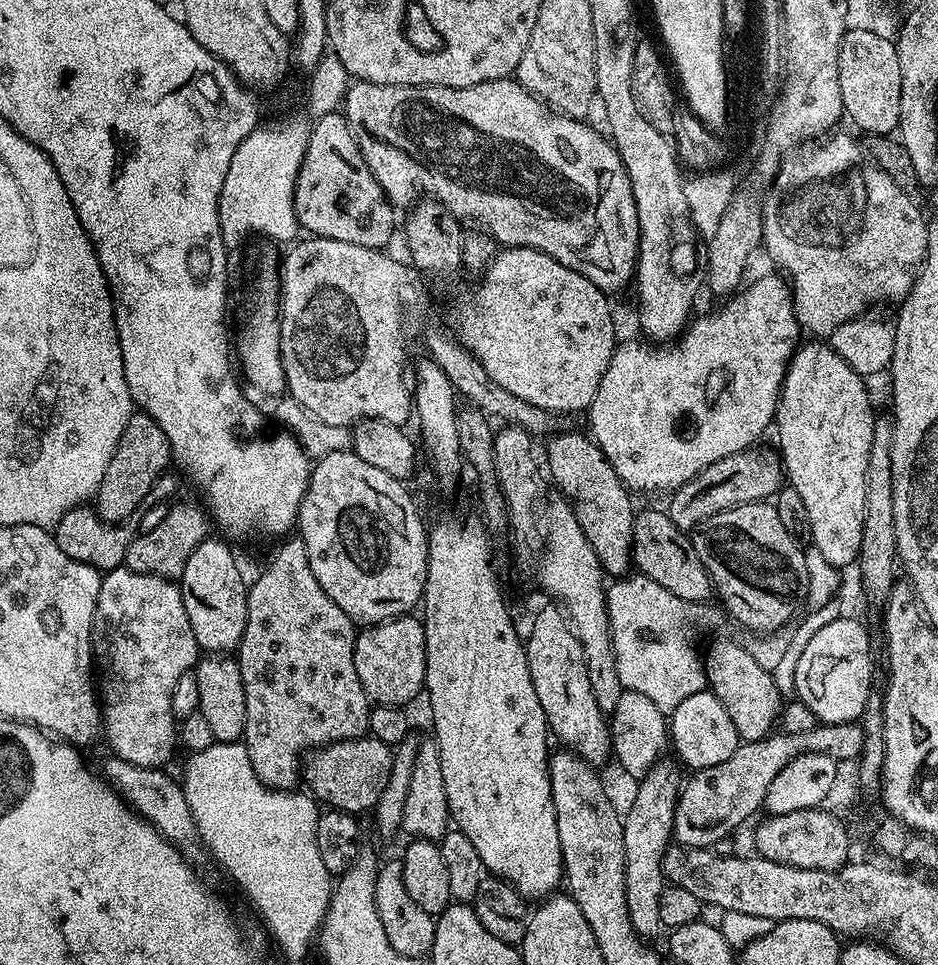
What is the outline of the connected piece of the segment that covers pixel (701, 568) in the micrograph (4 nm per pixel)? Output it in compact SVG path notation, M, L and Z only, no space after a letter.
M648 508L637 511L632 535L632 562L639 575L658 582L670 590L670 594L678 594L678 598L689 602L701 602L714 592L712 579L708 576L702 558L694 550L689 533L683 528L674 526L667 511Z

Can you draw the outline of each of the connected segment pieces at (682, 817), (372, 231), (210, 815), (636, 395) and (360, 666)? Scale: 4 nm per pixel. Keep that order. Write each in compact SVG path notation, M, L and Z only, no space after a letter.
M859 723L851 724L821 724L804 733L780 732L769 734L762 740L750 740L741 743L740 747L726 758L726 762L718 762L718 766L702 768L691 773L687 777L680 793L680 800L676 804L676 817L672 827L672 835L675 843L684 845L685 848L712 848L719 840L724 840L735 828L740 828L756 811L764 808L764 799L770 790L770 782L782 774L782 770L791 760L797 760L800 756L826 756L829 761L852 760L859 761L862 754L862 742L864 730Z
M339 111L331 112L319 117L313 123L312 133L306 146L304 161L296 179L296 219L299 227L305 233L322 238L332 238L338 242L350 242L354 246L387 249L392 235L397 235L397 209L385 196L382 186L377 182L370 166L364 161L364 155L352 128L348 124L347 116Z
M217 742L206 746L206 750L191 753L187 759L182 787L202 840L208 843L217 862L228 868L229 874L252 899L257 914L268 927L265 928L267 935L274 938L277 946L303 946L310 942L310 938L319 933L324 917L328 914L334 887L333 873L326 870L319 854L316 827L319 826L322 812L316 809L317 801L311 795L303 796L300 790L268 788L254 772L254 766L250 766L250 754L243 742Z
M775 275L758 277L752 285L748 284L743 290L737 291L727 301L729 304L725 308L718 309L713 316L698 317L699 315L697 315L684 329L679 339L661 347L664 348L661 352L656 349L659 347L648 342L639 344L636 340L628 340L625 344L624 341L617 343L616 353L610 358L610 366L606 366L606 374L602 374L602 382L598 382L598 394L594 394L594 402L592 407L587 409L586 417L588 416L589 422L592 423L591 439L595 440L600 447L602 454L610 462L610 466L614 466L621 482L633 493L648 492L651 488L657 488L660 492L671 494L684 485L687 480L693 480L699 472L706 470L706 466L727 456L733 456L735 452L751 449L755 445L752 443L767 428L769 431L773 427L776 407L780 401L780 388L784 384L784 376L788 372L792 356L802 340L802 329L792 305L792 289L783 275Z
M405 614L395 620L385 620L382 624L365 627L357 635L354 670L358 670L358 678L369 701L408 706L419 692L421 695L426 674L426 642L423 623L412 618Z

